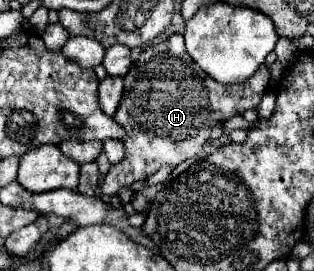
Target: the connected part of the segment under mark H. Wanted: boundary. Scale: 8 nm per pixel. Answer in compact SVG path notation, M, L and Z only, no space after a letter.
M172 34L168 40L148 46L124 76L124 96L114 118L126 130L126 158L110 168L100 184L102 192L116 196L122 186L146 180L160 166L178 166L194 158L220 120L258 108L268 78L268 68L262 64L254 76L242 84L218 84L188 56L182 34Z

